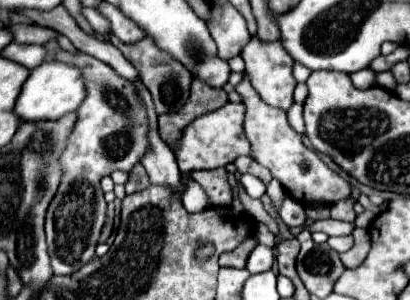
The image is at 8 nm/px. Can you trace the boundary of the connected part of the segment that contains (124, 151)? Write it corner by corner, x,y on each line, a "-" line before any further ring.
63,48
57,50
55,60
79,68
87,88
87,96
77,110
73,132
67,138
67,148
59,158
63,180
59,182
45,216
45,234
51,250
53,274
69,276
93,260
93,250
105,222
105,200
99,180
115,170
133,168
147,150
147,114
135,86
129,80
123,80
101,60
79,50
73,54

